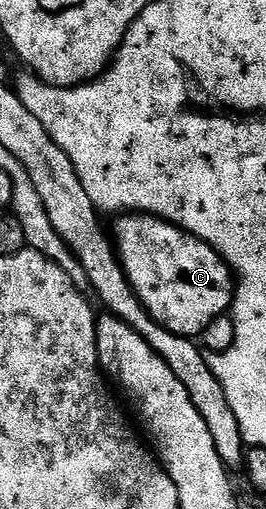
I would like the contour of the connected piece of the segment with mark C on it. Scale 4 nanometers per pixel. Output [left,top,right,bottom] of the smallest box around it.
[115,213,235,337]

